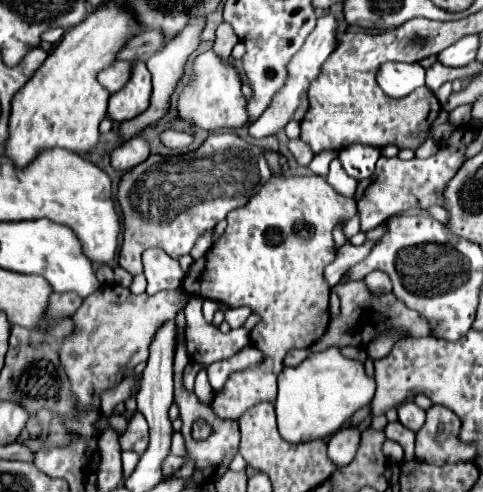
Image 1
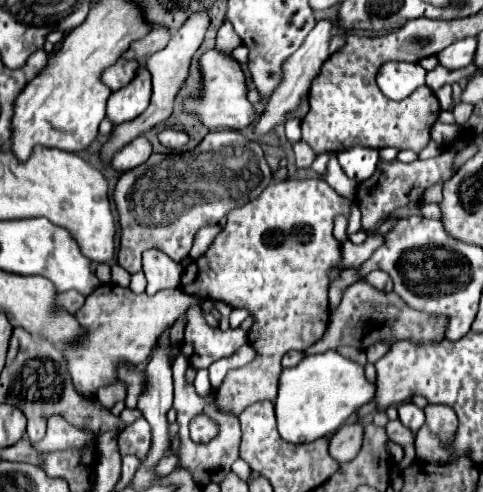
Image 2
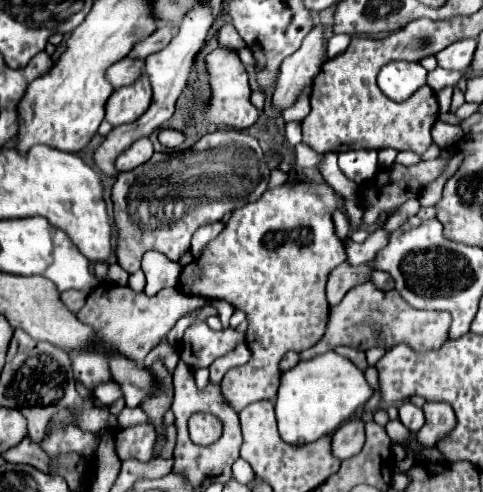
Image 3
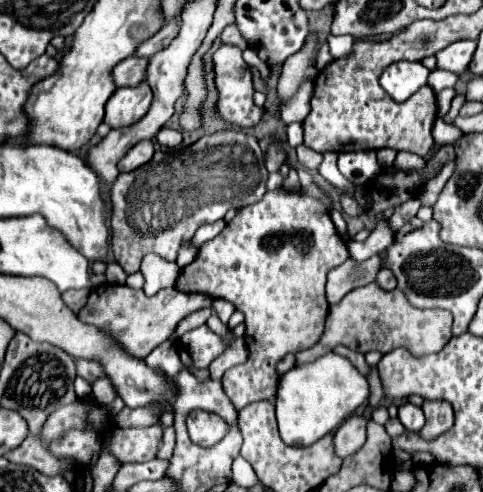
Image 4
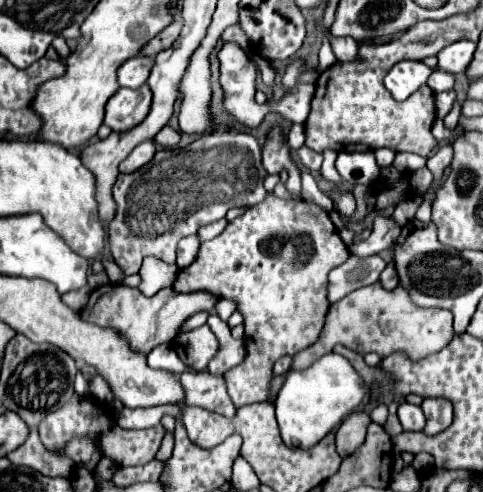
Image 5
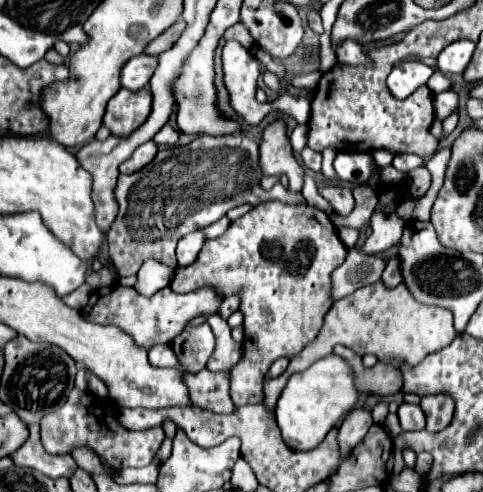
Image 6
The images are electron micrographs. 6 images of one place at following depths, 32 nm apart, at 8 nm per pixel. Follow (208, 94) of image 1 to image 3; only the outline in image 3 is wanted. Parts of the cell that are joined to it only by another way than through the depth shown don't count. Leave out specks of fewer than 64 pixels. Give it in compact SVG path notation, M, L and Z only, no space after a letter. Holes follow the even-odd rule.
M216 48L210 54L206 54L204 62L206 62L206 70L210 76L210 90L212 90L212 96L210 96L208 104L204 106L206 120L216 126L230 126L230 128L238 128L238 130L252 126L258 120L260 112L258 112L258 108L254 108L250 104L248 74L244 70L244 64L236 56L236 52L226 50L226 48Z

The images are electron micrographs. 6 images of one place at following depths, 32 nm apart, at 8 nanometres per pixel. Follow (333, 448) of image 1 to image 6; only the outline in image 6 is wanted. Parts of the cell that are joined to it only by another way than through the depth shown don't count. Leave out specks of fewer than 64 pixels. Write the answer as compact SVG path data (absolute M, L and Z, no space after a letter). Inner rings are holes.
M356 408L352 410L344 422L340 424L338 428L338 446L340 446L340 454L346 458L366 436L368 428L372 426L372 416L370 412L362 410L362 408Z

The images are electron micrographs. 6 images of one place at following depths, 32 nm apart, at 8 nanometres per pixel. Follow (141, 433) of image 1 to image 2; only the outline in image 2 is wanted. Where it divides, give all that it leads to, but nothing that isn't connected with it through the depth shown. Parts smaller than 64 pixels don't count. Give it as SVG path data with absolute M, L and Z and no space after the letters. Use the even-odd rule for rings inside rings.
M138 418L134 420L132 426L126 426L118 434L118 446L120 446L120 454L136 454L142 460L150 448L148 422L144 418L142 420Z

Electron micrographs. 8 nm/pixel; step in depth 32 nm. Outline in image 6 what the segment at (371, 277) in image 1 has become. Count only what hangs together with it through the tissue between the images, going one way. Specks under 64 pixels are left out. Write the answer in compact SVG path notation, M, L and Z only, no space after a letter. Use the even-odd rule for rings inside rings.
M390 258L386 270L382 272L382 282L386 288L394 288L400 284L400 268L396 268L396 258Z

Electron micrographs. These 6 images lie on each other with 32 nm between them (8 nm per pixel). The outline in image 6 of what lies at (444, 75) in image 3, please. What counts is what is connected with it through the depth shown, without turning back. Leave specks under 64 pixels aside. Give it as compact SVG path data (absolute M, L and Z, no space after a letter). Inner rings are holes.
M434 72L434 74L430 76L430 80L428 80L428 88L430 88L432 92L442 92L442 90L452 88L452 80L450 80L446 74L442 74L442 72Z

